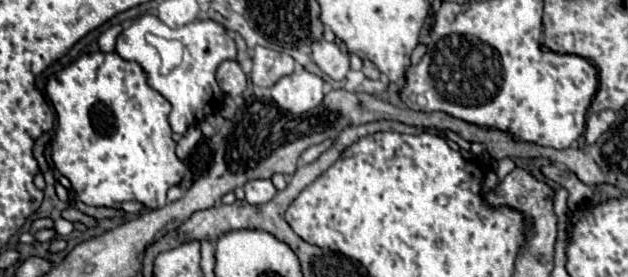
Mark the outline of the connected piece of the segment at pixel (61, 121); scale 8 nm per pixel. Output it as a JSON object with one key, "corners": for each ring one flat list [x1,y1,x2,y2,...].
{"corners":[[90,52,48,78,46,96,56,110,56,132,50,142,50,158,62,172,78,198,88,206,110,206,132,200,148,208,162,208,170,186,180,184,187,166,176,156,176,142,168,124,170,102,146,84,146,76,136,62,120,58,116,52]]}

